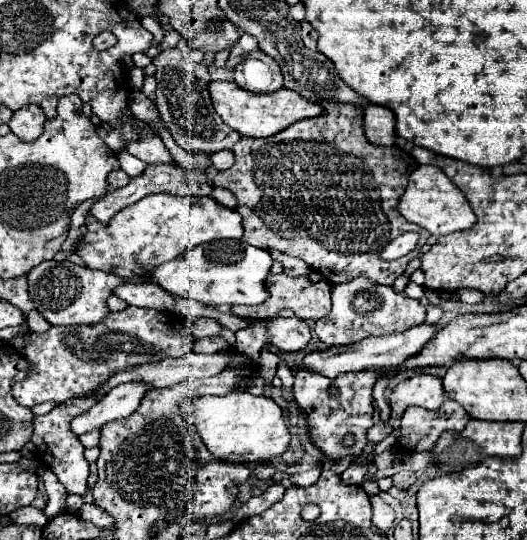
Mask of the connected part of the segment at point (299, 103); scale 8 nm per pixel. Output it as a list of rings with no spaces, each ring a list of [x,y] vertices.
[[[216,80],[216,82],[208,84],[208,92],[210,92],[214,108],[216,108],[218,116],[224,120],[224,124],[234,128],[242,136],[266,138],[266,136],[272,136],[272,134],[288,128],[290,124],[294,124],[298,120],[314,118],[314,116],[322,114],[320,104],[314,104],[314,102],[310,102],[310,100],[306,100],[306,98],[298,96],[296,92],[286,90],[286,88],[274,92],[274,94],[254,94],[254,92],[242,90],[234,82]]]

